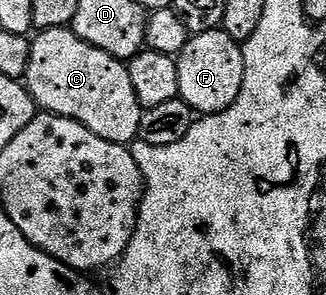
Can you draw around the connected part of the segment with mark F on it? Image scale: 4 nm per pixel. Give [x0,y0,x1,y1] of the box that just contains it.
[175,29,245,114]

